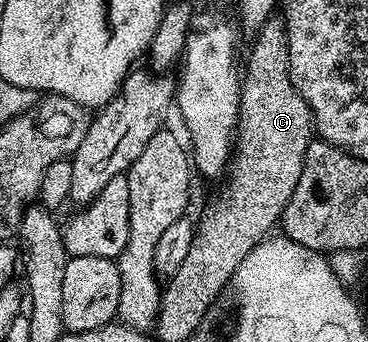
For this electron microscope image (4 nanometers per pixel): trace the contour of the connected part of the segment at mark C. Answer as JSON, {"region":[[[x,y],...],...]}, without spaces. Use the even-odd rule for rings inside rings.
{"region":[[[272,16],[255,32],[257,38],[249,50],[249,59],[243,62],[241,80],[241,112],[237,124],[235,153],[224,179],[225,191],[214,210],[202,216],[196,227],[193,243],[187,251],[183,264],[164,283],[161,304],[157,319],[160,322],[202,322],[206,321],[205,313],[217,296],[232,283],[233,274],[243,263],[245,257],[262,241],[270,237],[272,226],[276,227],[281,214],[287,208],[287,200],[291,200],[291,192],[295,192],[295,184],[299,184],[299,174],[303,172],[303,160],[311,143],[315,141],[313,113],[299,96],[295,84],[291,84],[289,75],[289,45],[285,31],[285,19]]]}

